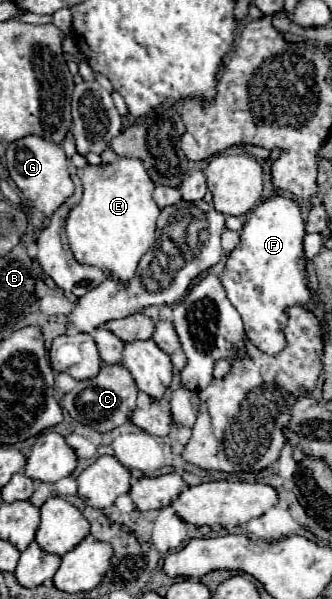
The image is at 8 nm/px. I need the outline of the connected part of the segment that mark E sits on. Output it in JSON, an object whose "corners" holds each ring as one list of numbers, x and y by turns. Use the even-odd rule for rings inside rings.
{"corners":[[118,157,114,163,86,165,78,169,84,185,80,203,68,213,66,235,70,225,70,249,80,263,108,269,114,277,128,281,136,273,140,257,156,241,158,205,152,199,154,183,140,159]]}

